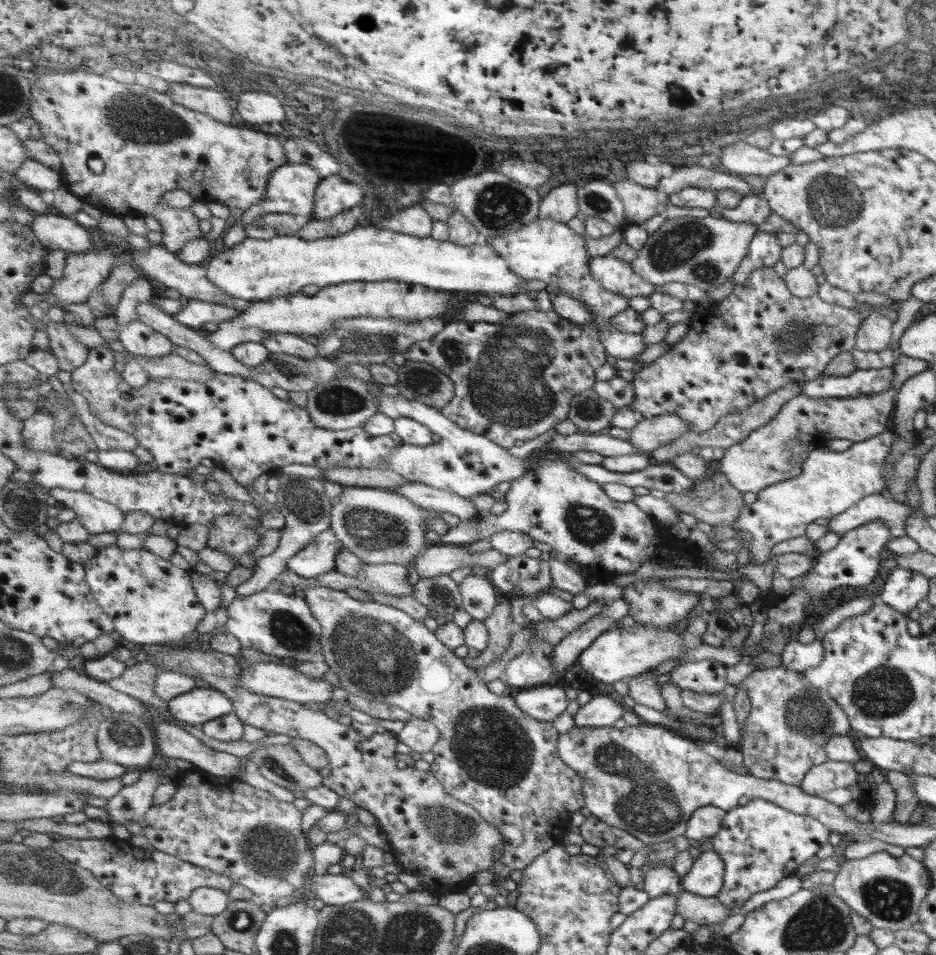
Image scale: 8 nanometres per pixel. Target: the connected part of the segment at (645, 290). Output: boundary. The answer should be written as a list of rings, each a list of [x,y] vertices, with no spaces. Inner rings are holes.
[[[613,255],[592,257],[591,272],[609,292],[626,296],[630,300],[636,296],[650,297],[656,293],[656,284],[639,276],[632,263],[628,264]]]

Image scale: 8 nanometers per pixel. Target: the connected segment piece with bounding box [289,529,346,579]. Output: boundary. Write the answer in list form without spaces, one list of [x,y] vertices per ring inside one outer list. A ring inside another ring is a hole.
[[[326,530],[316,542],[312,542],[295,557],[290,559],[289,570],[300,577],[322,577],[329,572],[338,570],[340,551],[344,551],[344,542],[336,536],[334,530]]]

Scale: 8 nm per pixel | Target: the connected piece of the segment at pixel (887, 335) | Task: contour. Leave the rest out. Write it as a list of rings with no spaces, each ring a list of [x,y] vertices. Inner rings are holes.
[[[873,310],[859,312],[867,314],[867,317],[864,318],[864,322],[860,322],[860,328],[855,335],[855,347],[864,352],[888,348],[892,344],[893,322]]]

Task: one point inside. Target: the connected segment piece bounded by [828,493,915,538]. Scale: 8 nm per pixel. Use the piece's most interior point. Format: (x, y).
(875, 507)

